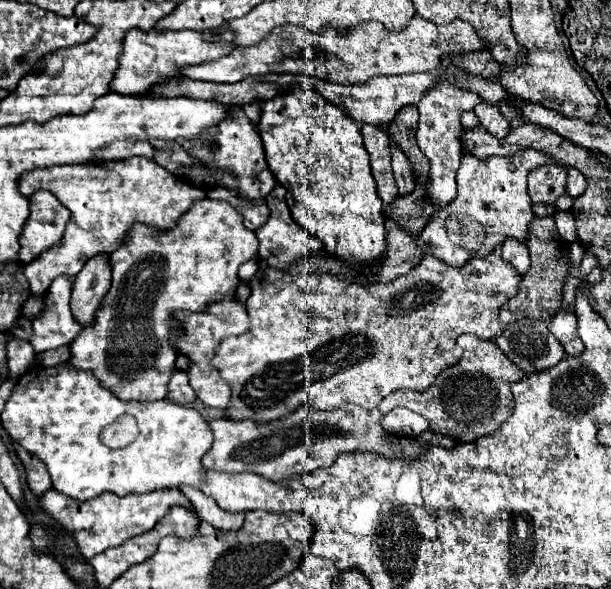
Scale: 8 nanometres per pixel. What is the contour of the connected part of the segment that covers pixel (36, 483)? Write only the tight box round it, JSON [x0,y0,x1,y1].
[16,445,52,497]

